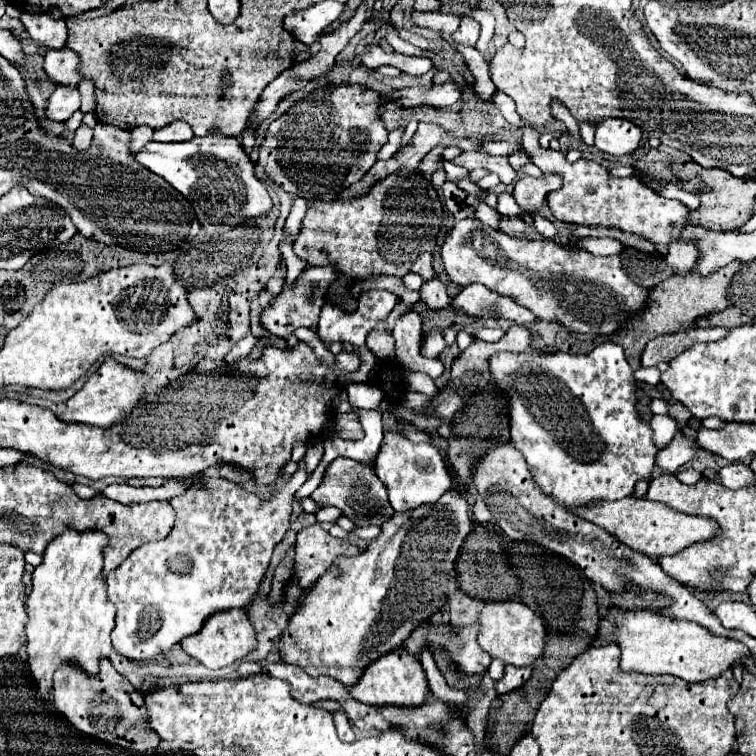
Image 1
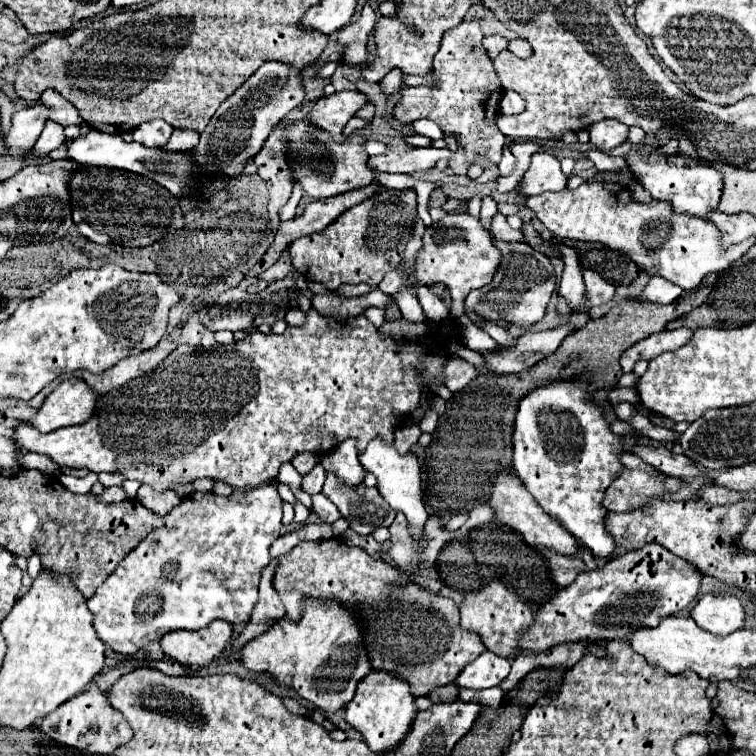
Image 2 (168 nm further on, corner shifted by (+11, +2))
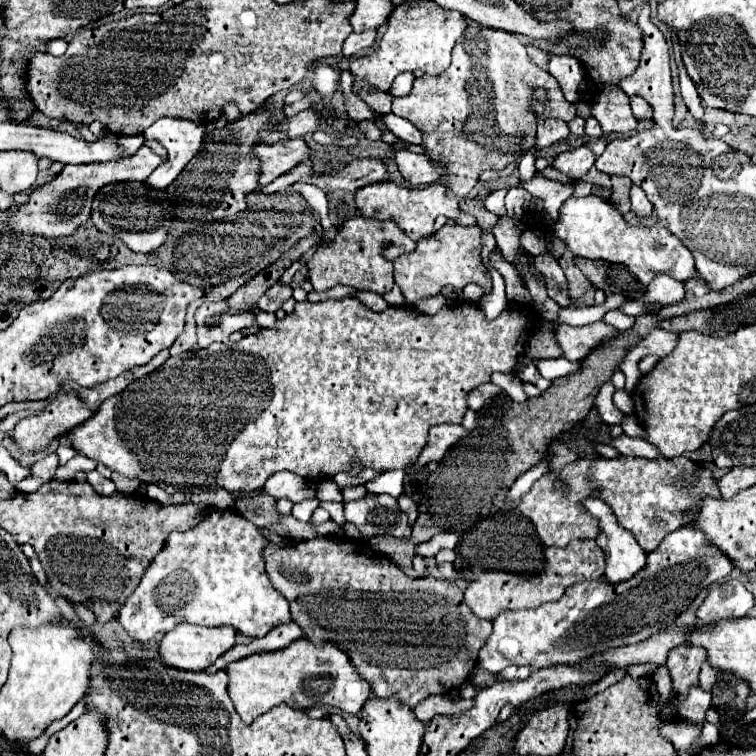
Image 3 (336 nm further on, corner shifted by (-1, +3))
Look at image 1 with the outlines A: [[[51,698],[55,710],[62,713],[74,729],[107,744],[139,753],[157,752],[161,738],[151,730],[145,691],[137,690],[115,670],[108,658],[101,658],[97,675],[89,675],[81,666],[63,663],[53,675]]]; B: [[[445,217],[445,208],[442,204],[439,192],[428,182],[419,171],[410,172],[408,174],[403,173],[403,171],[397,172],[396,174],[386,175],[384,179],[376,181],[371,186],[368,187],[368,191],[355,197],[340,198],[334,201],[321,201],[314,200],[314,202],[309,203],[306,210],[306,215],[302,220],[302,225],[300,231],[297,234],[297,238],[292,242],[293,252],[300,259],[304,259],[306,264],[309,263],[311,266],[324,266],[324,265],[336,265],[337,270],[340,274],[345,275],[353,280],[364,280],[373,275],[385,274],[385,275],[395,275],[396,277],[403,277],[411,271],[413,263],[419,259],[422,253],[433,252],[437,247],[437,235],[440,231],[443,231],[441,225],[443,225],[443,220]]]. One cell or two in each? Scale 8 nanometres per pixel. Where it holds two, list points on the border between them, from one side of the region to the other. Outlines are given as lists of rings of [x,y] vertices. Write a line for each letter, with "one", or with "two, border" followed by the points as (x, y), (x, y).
A: one
B: one

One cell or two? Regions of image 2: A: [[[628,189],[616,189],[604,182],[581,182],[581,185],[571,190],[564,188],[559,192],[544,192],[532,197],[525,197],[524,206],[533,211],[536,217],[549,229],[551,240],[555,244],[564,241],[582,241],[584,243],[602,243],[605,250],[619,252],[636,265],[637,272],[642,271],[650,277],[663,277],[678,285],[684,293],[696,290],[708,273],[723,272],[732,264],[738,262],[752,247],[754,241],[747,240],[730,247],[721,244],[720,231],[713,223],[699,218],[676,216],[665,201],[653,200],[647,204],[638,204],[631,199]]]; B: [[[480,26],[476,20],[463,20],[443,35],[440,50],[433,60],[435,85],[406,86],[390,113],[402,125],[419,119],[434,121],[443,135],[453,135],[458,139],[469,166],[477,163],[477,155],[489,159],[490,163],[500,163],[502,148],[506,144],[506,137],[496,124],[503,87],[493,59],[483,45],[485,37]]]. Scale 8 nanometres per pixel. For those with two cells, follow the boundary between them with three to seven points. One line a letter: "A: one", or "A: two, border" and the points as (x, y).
A: one
B: one

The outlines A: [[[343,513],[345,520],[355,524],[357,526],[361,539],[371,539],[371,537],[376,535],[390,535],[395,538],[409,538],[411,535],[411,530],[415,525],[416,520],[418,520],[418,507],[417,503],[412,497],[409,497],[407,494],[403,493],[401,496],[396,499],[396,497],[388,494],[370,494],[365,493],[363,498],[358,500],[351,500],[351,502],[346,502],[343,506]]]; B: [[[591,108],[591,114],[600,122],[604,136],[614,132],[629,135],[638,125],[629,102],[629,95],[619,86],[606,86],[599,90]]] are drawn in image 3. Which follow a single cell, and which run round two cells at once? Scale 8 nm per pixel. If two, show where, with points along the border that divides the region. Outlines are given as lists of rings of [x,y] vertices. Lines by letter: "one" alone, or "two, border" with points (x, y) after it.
A: two, border (398, 499), (398, 506), (412, 526)
B: one

